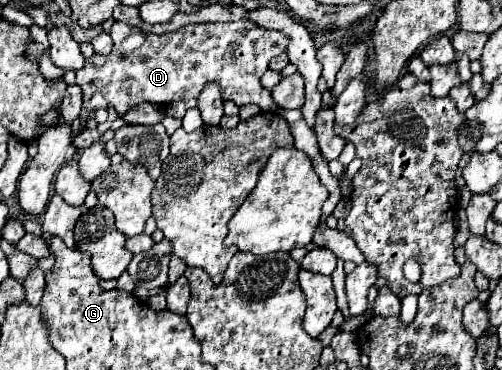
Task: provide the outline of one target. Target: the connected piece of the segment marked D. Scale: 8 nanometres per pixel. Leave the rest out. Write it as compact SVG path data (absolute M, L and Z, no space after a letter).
M231 21L231 23L199 23L185 25L173 33L143 33L139 27L131 27L127 23L115 23L111 27L113 51L109 55L93 55L85 67L77 71L77 85L83 89L83 109L87 109L89 99L95 93L101 93L107 103L117 111L117 115L125 115L131 107L139 103L159 103L169 105L175 101L197 99L205 87L205 83L217 83L223 99L231 99L237 107L243 105L259 105L263 111L275 111L277 105L271 99L271 91L261 85L263 73L269 69L269 61L277 57L287 45L289 37L275 29L259 27L251 21Z

